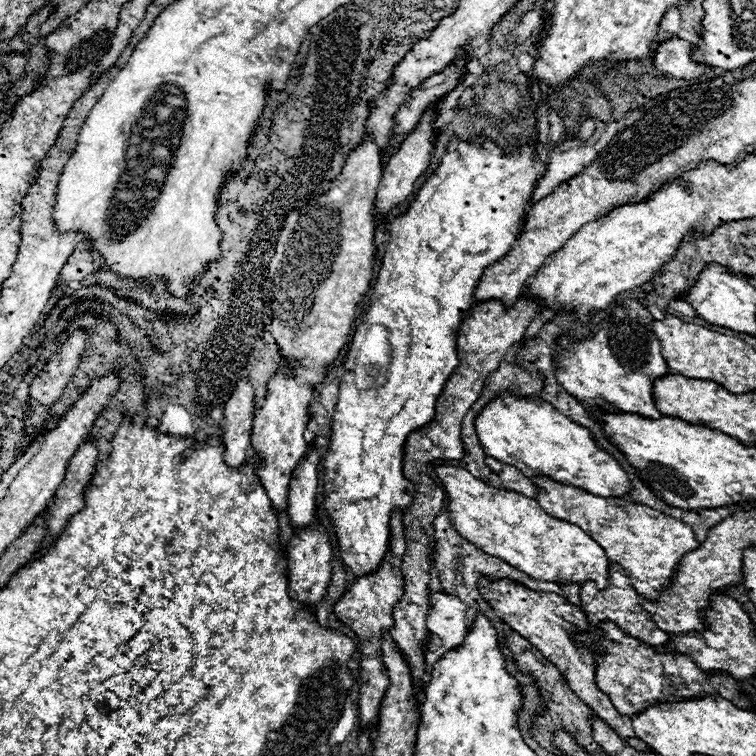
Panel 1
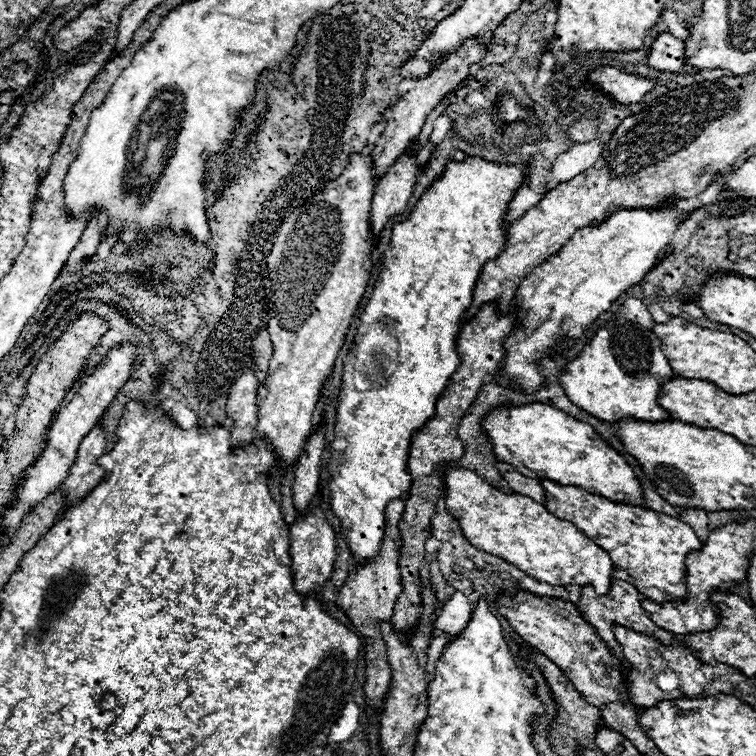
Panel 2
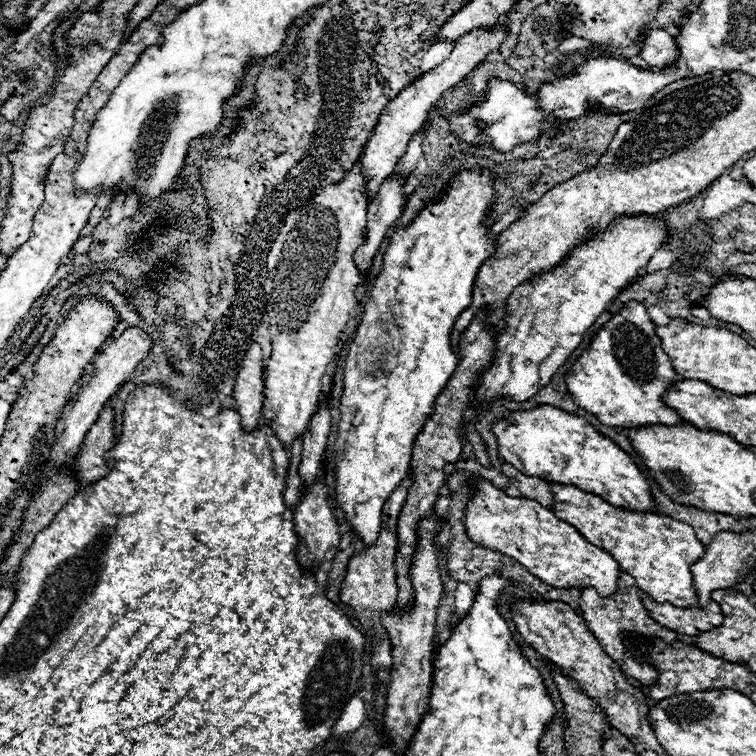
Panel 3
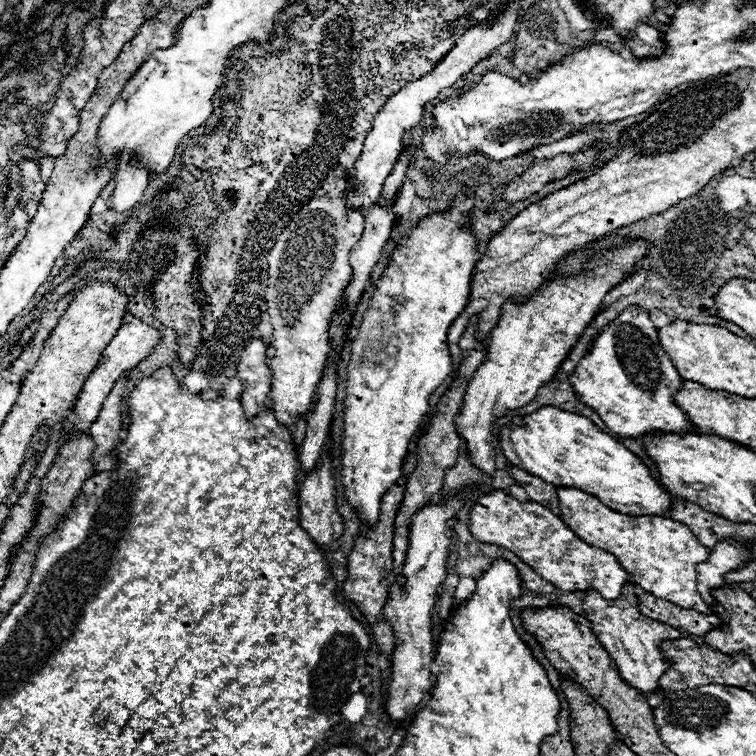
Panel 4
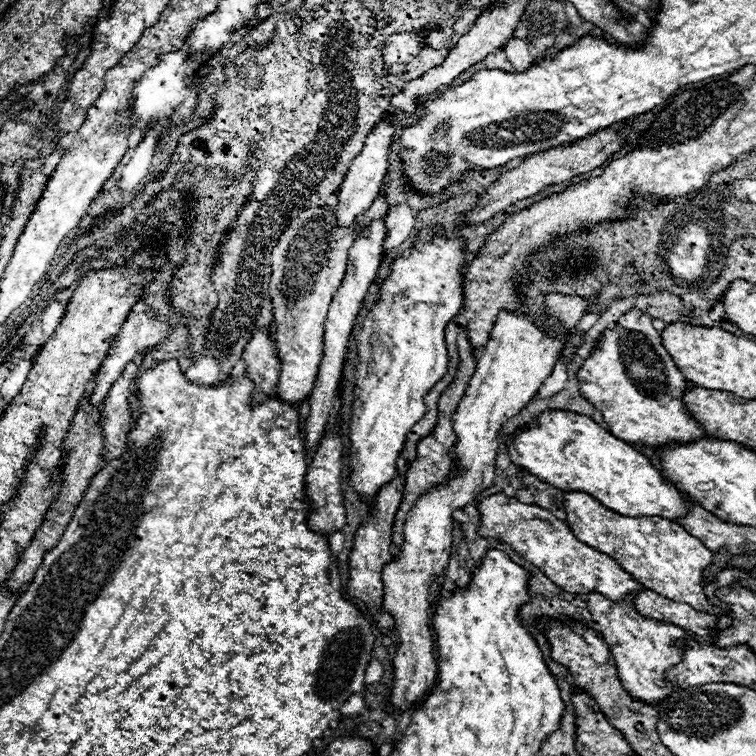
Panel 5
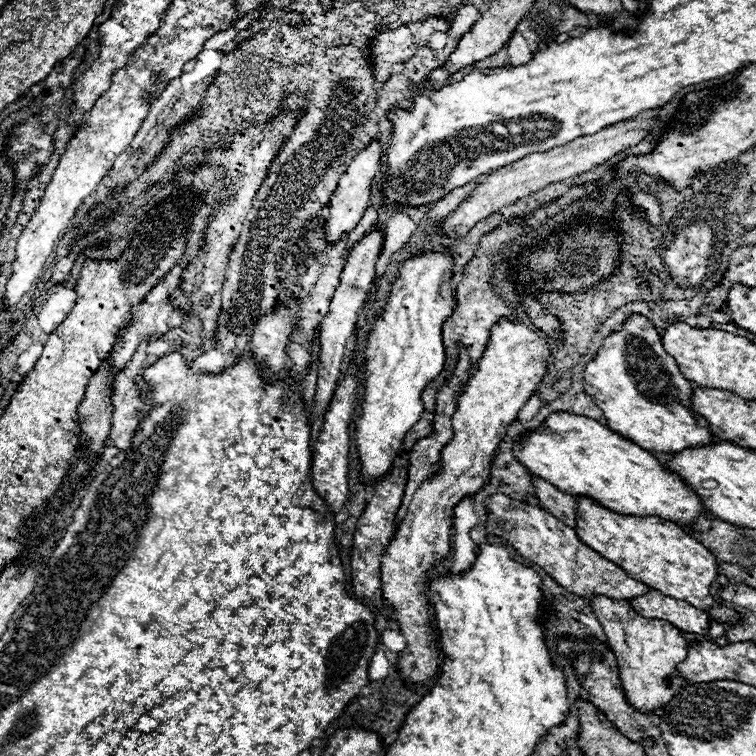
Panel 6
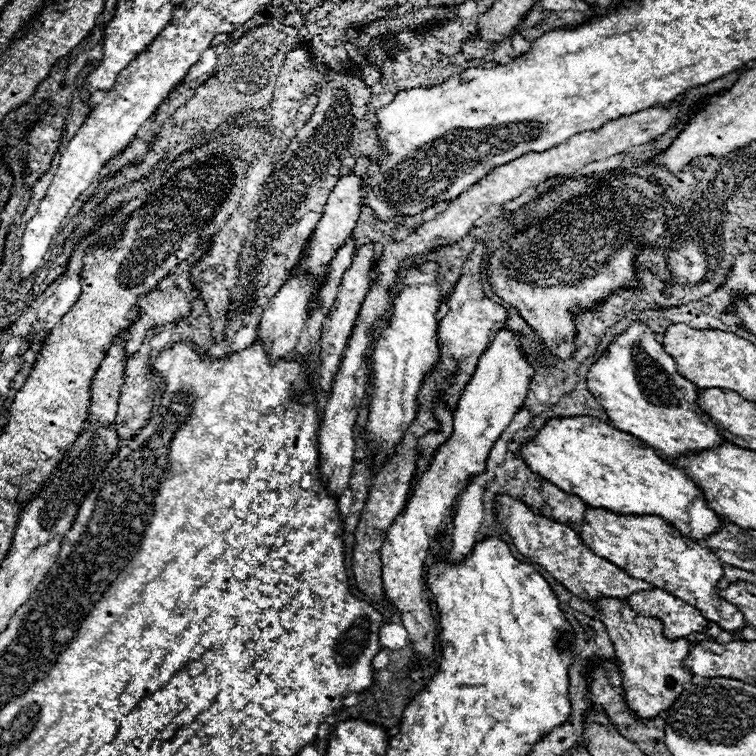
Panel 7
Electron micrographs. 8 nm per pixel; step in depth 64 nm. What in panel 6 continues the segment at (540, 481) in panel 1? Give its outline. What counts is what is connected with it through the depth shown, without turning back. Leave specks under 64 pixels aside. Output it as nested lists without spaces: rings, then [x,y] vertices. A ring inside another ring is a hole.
[[[586,496],[576,498],[576,534],[578,538],[604,558],[612,560],[634,580],[662,592],[664,596],[688,602],[706,612],[712,620],[726,624],[738,622],[736,612],[726,608],[710,596],[710,584],[718,574],[716,556],[704,548],[696,538],[686,534],[678,524],[658,516],[624,516],[616,514]]]

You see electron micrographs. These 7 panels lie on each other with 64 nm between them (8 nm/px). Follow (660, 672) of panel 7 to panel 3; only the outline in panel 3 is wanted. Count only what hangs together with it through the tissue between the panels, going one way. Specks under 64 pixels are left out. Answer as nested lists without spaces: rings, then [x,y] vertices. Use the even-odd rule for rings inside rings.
[[[624,580],[618,582],[618,590],[616,594],[602,598],[598,596],[598,592],[594,588],[584,588],[582,590],[582,598],[580,598],[580,610],[582,610],[582,618],[588,622],[588,628],[592,630],[592,634],[600,640],[603,650],[620,664],[622,672],[628,678],[638,680],[640,684],[654,684],[658,678],[658,672],[650,666],[650,664],[642,664],[642,661],[634,658],[626,650],[622,641],[622,634],[638,634],[638,636],[646,636],[646,638],[662,638],[664,642],[674,642],[676,640],[676,632],[668,630],[664,626],[660,626],[658,622],[654,622],[648,612],[644,610],[642,602],[640,602],[640,594],[638,594],[638,586],[636,584],[626,584]]]

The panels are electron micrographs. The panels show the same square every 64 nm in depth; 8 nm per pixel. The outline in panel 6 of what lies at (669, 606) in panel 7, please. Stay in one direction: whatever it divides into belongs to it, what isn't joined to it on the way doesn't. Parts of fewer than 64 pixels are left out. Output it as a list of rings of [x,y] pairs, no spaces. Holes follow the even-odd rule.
[[[650,590],[642,596],[630,600],[632,608],[644,618],[658,618],[674,624],[682,632],[694,634],[708,634],[711,619],[702,612],[681,600],[664,598],[658,590]]]

